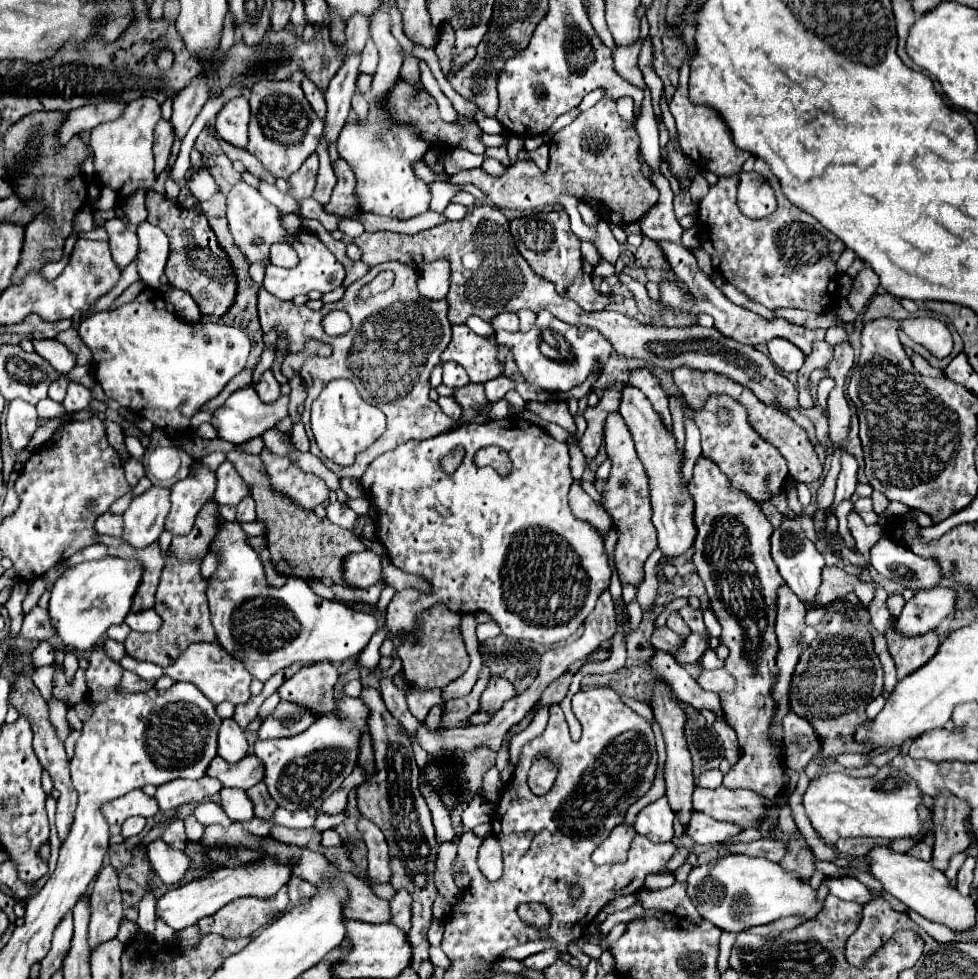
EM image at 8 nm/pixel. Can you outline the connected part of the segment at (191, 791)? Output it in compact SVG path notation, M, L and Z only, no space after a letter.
M201 778L201 780L173 780L157 788L157 802L161 810L175 810L187 802L201 802L213 794L217 794L223 784L217 778Z

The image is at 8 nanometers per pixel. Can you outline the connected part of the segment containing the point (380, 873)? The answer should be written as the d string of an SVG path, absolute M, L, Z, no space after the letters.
M361 816L357 820L359 832L363 836L363 842L367 844L367 858L369 858L369 870L367 878L369 884L389 884L391 882L391 868L389 868L389 846L383 836L383 832L371 822Z

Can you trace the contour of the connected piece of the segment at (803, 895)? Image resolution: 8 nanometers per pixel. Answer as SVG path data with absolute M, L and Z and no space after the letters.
M725 854L691 870L687 894L699 914L727 932L741 932L751 926L771 924L785 916L817 918L823 902L817 900L817 890L803 882L797 872L787 872L779 862L765 858L749 858L743 854Z

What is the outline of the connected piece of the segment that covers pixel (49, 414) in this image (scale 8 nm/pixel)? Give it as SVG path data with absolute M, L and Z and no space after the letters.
M45 398L37 404L37 412L39 412L39 418L45 418L45 420L51 420L51 418L57 418L57 416L63 416L65 414L65 408L63 404L57 404L53 402L51 398Z

